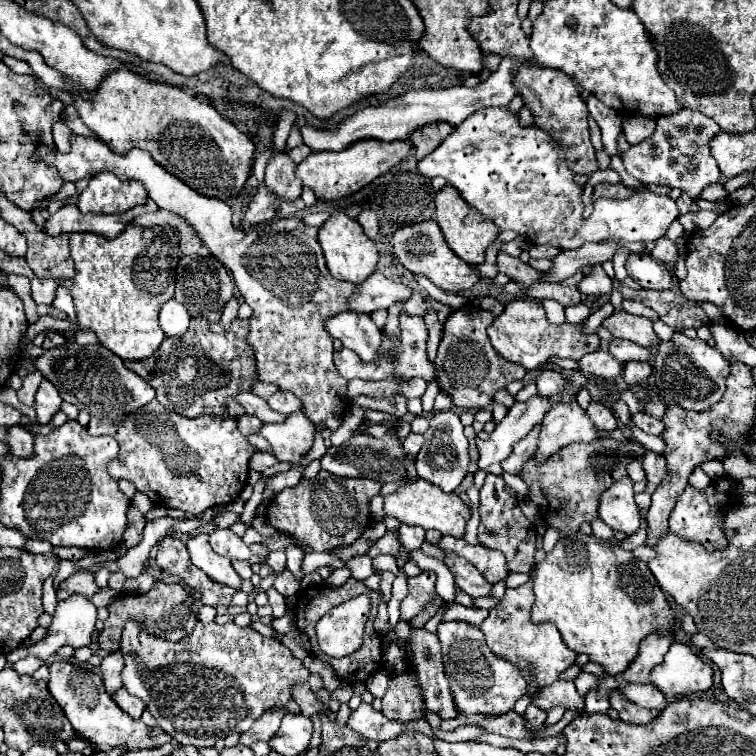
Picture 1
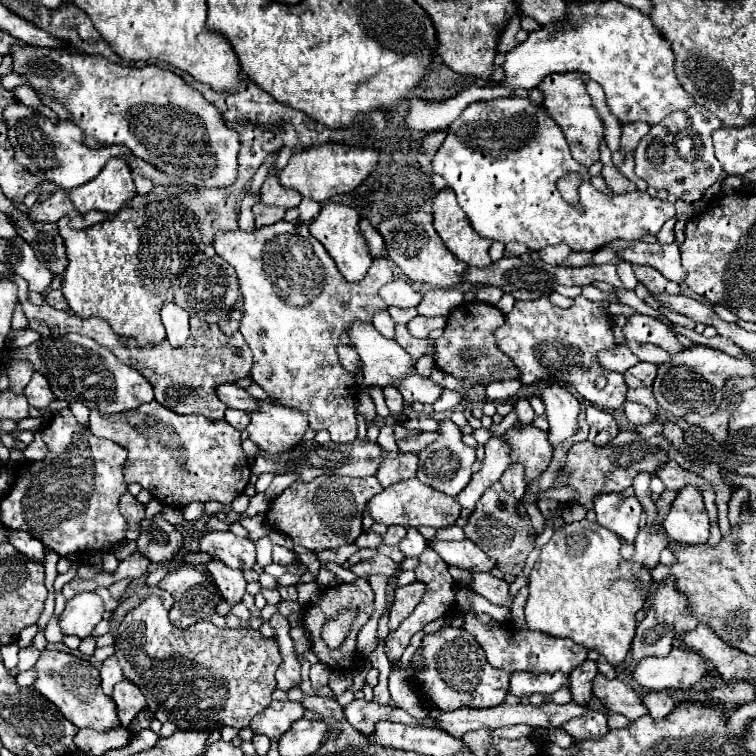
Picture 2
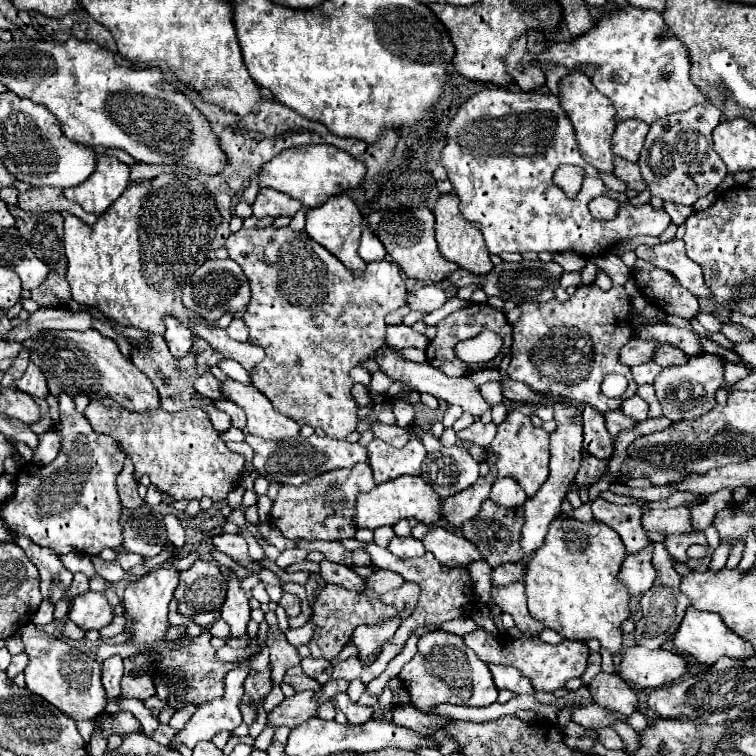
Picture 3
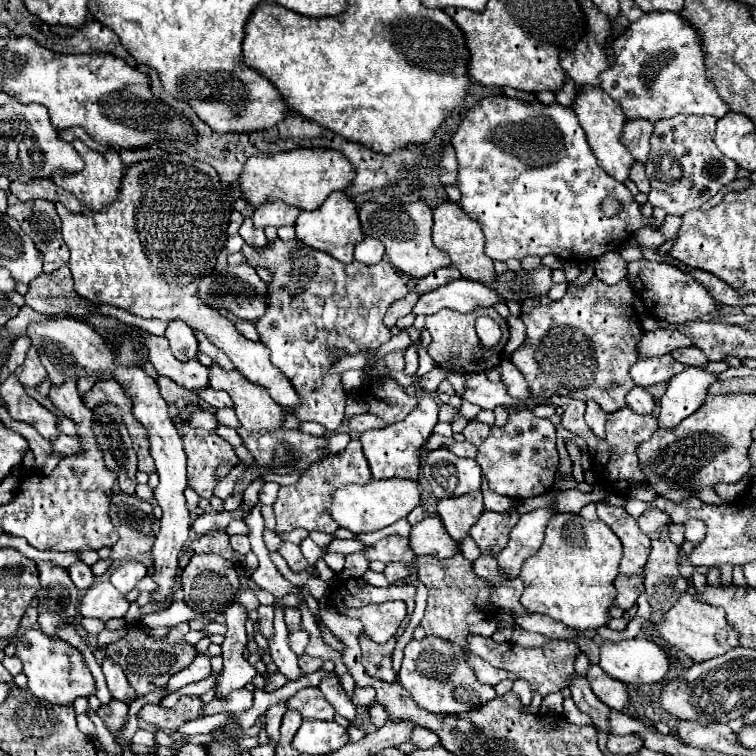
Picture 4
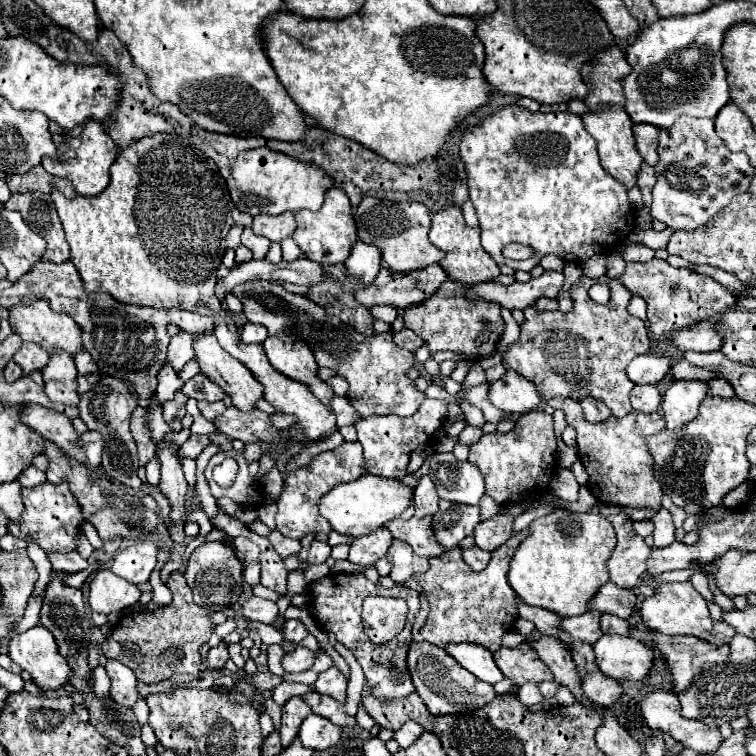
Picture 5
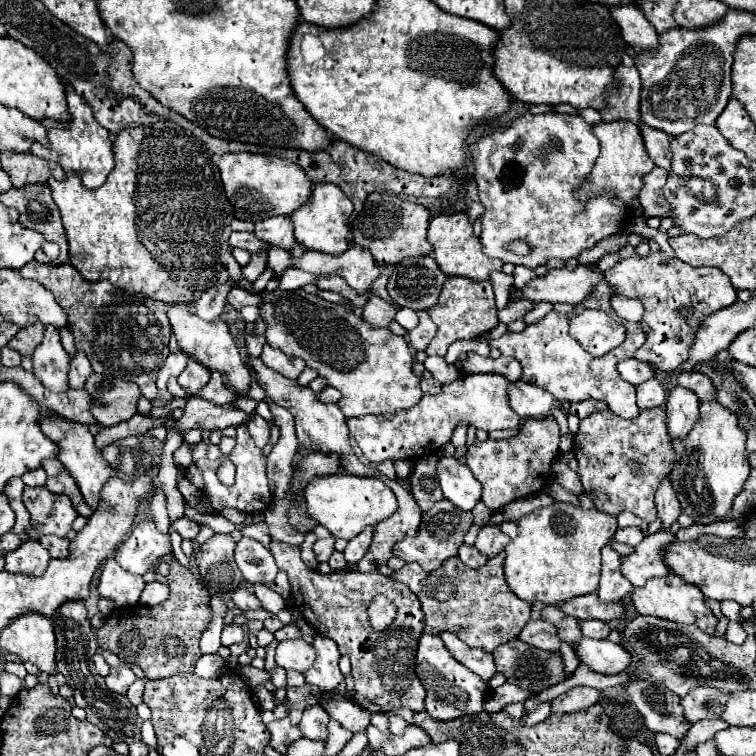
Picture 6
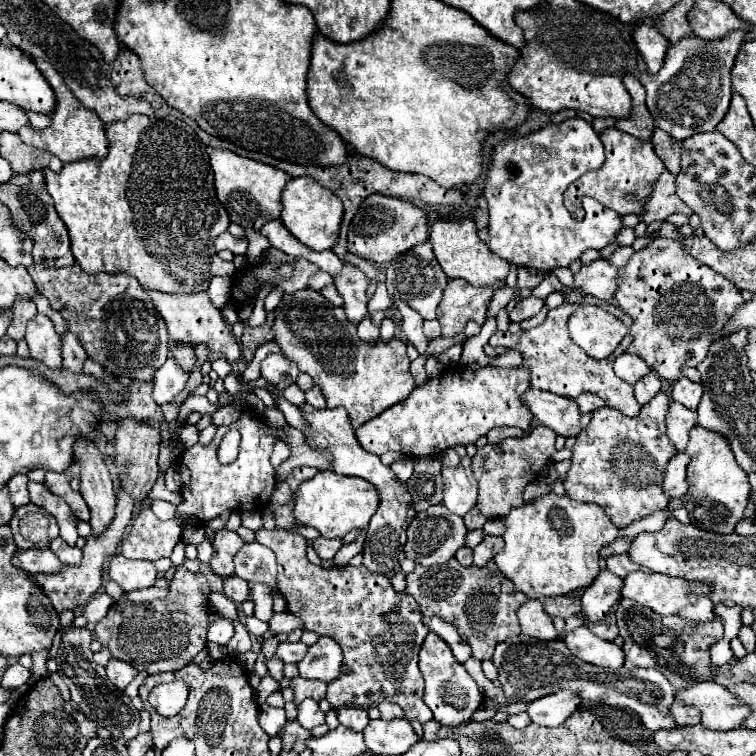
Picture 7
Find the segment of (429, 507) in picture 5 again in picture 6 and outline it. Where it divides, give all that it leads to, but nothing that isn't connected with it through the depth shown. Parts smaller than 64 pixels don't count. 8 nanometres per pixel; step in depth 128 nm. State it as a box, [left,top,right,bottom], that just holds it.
[410,454,444,512]

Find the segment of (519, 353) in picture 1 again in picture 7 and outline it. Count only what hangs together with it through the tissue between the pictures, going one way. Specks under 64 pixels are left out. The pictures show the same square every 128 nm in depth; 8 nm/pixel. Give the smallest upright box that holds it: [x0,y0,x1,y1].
[490,296,640,416]

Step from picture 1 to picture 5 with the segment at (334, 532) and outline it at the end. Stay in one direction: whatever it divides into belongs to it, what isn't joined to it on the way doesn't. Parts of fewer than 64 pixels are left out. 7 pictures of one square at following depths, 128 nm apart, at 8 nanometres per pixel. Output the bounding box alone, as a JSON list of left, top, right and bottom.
[276,442,366,540]

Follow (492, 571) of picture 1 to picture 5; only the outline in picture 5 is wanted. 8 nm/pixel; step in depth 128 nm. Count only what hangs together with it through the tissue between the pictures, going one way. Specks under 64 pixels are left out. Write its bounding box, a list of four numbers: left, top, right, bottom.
[386,518,444,558]

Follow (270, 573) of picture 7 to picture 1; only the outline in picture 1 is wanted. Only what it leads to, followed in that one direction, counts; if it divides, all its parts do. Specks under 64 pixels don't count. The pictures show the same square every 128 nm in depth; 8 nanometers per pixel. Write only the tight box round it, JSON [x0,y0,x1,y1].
[210,528,250,560]

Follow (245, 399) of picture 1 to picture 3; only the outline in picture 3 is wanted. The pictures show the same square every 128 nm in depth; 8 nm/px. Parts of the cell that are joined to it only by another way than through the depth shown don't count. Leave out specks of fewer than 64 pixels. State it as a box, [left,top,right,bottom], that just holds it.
[196,372,224,400]

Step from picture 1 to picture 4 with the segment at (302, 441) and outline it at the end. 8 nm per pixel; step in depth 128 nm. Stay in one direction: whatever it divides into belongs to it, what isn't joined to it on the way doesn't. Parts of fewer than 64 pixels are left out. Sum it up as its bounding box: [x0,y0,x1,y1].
[210,364,284,430]

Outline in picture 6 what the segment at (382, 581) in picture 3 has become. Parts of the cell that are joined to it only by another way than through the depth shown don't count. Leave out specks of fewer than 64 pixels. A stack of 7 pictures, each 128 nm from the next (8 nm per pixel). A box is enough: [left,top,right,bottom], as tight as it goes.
[392,500,472,570]

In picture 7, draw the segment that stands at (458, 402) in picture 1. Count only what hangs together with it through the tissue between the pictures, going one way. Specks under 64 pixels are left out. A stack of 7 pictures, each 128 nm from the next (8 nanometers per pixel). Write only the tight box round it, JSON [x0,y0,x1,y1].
[438,280,494,336]

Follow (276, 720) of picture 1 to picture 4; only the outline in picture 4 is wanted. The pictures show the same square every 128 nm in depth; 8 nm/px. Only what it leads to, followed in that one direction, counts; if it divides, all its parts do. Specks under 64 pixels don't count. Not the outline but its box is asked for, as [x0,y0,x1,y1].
[288,688,334,720]

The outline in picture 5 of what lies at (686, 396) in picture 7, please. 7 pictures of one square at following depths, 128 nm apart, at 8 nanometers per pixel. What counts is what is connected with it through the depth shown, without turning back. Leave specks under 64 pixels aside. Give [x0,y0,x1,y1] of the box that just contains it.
[708,378,736,398]

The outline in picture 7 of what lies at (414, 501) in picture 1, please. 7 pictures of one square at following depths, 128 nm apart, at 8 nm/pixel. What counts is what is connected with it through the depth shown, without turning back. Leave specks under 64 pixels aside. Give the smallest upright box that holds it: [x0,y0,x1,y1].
[294,470,380,538]

